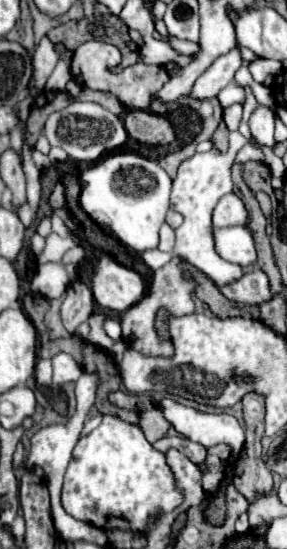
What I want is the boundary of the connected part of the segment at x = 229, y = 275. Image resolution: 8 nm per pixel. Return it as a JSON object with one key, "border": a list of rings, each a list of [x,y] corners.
{"border":[[[232,145],[224,155],[218,151],[208,151],[208,153],[194,153],[192,157],[188,157],[186,161],[180,163],[178,167],[178,175],[174,179],[172,185],[172,209],[178,211],[184,217],[182,227],[176,229],[176,245],[174,245],[174,255],[184,257],[190,265],[194,265],[196,269],[200,269],[202,273],[206,273],[216,285],[224,285],[230,283],[234,279],[238,279],[244,271],[242,265],[234,265],[224,261],[216,251],[214,251],[214,241],[212,241],[212,209],[216,207],[216,203],[234,189],[232,177],[230,177],[230,165],[234,163],[236,157],[236,147]]]}

